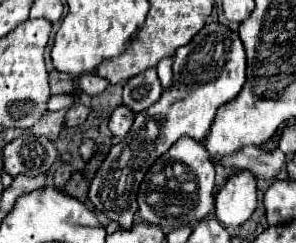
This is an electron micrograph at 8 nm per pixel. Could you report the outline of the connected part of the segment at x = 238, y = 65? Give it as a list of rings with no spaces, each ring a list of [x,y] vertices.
[[[206,23],[194,39],[180,47],[174,55],[174,83],[162,93],[160,101],[140,111],[136,121],[122,141],[112,145],[108,157],[98,167],[88,197],[96,211],[104,213],[110,221],[120,223],[120,227],[132,227],[134,213],[138,211],[136,195],[146,171],[154,161],[164,155],[180,137],[192,137],[194,141],[204,141],[216,111],[220,105],[232,101],[246,79],[246,53],[238,33],[230,31],[222,23]]]

